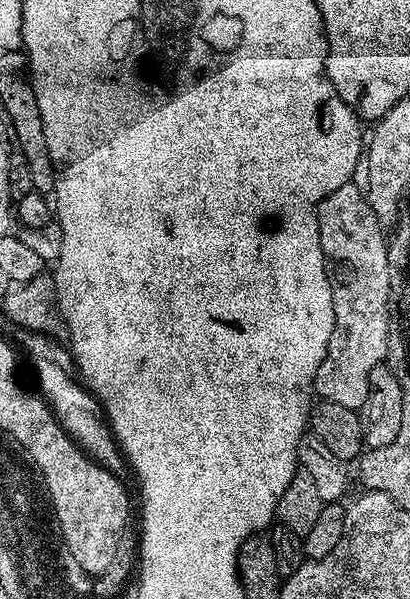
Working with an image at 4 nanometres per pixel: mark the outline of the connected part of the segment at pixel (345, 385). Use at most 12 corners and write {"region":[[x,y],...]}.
{"region":[[351,181],[319,205],[335,323],[315,394],[358,412],[391,338],[388,239]]}

